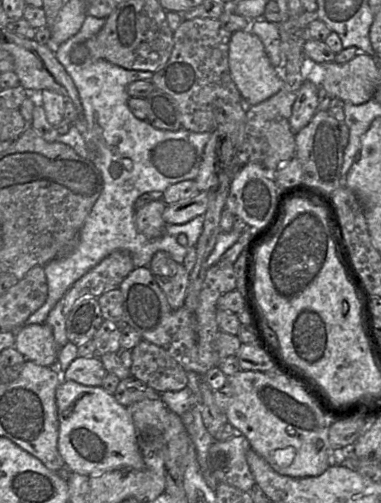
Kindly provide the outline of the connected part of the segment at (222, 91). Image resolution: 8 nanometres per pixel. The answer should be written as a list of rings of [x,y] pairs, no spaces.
[[[199,17],[182,21],[174,31],[170,57],[163,67],[153,73],[151,82],[156,89],[173,98],[180,112],[182,128],[195,133],[212,133],[217,128],[214,101],[243,102],[230,75],[228,49],[231,35],[218,19]]]

